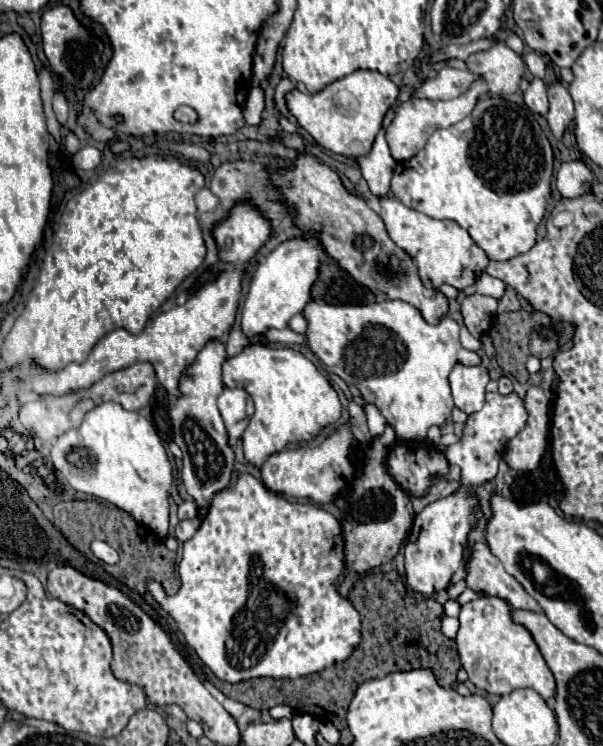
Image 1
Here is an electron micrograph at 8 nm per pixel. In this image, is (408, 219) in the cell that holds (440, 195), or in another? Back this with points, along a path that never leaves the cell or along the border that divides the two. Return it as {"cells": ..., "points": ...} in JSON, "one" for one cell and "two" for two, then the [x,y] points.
{"cells":"two","points":[[394,197],[400,200],[402,204],[408,206],[408,208],[413,208],[422,214],[426,214],[426,216],[430,216],[430,218],[453,221]]}

